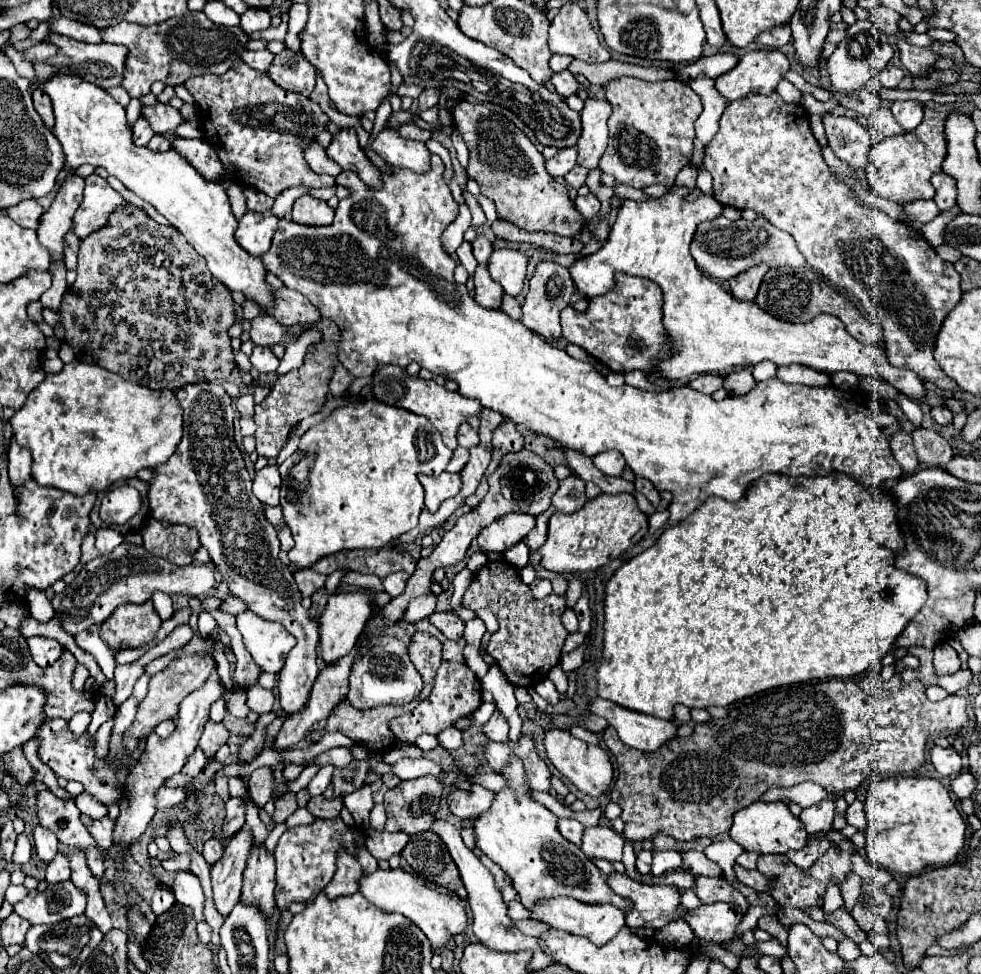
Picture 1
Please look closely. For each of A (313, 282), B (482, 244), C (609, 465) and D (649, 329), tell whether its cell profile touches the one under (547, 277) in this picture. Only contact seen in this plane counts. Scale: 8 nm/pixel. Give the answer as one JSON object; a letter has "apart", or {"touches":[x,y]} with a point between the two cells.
{"A":{"touches":[535,331]},"B":"apart","C":"apart","D":{"touches":[559,319]}}

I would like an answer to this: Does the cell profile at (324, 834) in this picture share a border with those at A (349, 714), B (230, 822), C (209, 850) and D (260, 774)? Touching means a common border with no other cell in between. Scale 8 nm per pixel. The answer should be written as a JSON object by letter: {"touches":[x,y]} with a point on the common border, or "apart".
{"A":"apart","B":"apart","C":"apart","D":"apart"}

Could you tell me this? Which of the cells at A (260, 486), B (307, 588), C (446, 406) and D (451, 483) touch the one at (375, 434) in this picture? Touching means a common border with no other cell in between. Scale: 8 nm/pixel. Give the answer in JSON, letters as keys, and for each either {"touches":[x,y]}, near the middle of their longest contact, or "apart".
{"A":{"touches":[280,484]},"B":{"touches":[302,569]},"C":{"touches":[420,415]},"D":{"touches":[423,489]}}

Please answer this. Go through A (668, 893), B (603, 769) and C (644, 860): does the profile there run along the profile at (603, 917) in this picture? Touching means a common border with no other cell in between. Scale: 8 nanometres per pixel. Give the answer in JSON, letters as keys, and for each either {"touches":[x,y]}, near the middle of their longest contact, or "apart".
{"A":{"touches":[626,922]},"B":"apart","C":"apart"}

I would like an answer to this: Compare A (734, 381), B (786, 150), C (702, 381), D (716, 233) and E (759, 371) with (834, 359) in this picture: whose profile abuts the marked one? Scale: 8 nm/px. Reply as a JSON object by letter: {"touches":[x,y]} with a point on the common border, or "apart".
{"A":{"touches":[737,368]},"B":{"touches":[900,366]},"C":{"touches":[705,373]},"D":{"touches":[692,254]},"E":{"touches":[766,360]}}

